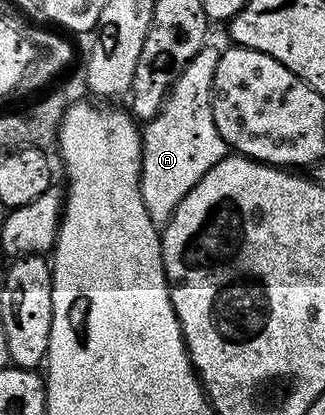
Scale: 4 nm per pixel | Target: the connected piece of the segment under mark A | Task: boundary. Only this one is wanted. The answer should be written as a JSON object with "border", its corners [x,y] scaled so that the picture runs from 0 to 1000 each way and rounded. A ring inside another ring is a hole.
{"border":[[[631,111],[575,152],[542,183],[486,275],[434,308],[440,386],[428,395],[428,455],[446,506],[480,545],[514,537],[557,477],[705,366],[655,294],[649,219],[677,118],[649,113]]]}

